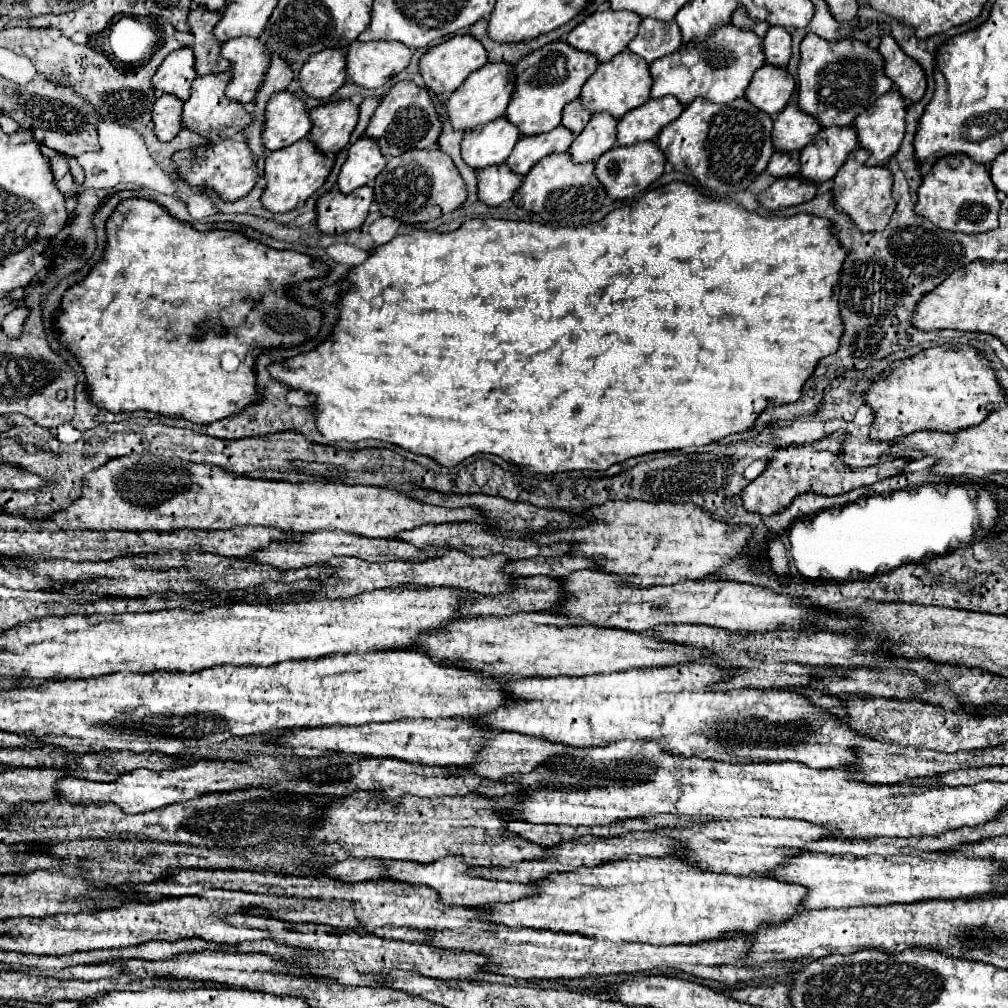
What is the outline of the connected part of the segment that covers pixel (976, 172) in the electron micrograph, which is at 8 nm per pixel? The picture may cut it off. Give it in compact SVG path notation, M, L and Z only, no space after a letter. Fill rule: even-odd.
M950 154L940 158L924 176L922 186L918 188L918 202L914 212L930 220L936 228L978 234L998 228L1000 200L996 198L996 186L992 184L986 166L976 164L966 154Z

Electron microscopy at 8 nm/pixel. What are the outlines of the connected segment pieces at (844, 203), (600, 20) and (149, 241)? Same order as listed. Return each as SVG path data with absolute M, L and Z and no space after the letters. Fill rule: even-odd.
M856 148L848 156L844 166L834 176L832 196L834 196L836 210L850 216L850 220L862 232L880 232L888 226L890 216L894 214L894 208L896 208L896 202L892 198L892 174L888 172L886 166L868 168L864 164L866 158L868 158L868 152L860 152L860 148Z
M624 10L594 12L568 34L566 42L576 50L594 54L598 62L608 62L628 46L640 22L640 16Z
M126 198L118 204L118 208L110 214L106 220L106 248L102 252L102 258L98 264L88 272L86 278L82 278L78 284L70 286L60 302L58 318L56 318L56 328L58 328L58 342L66 346L78 360L78 364L84 370L86 376L86 388L88 388L88 398L92 404L110 410L110 412L134 412L134 410L148 410L156 414L164 414L170 418L184 418L194 424L212 424L216 420L222 420L226 416L232 416L240 412L246 404L256 400L256 382L254 382L254 358L264 350L264 348L274 348L274 346L296 346L304 340L310 340L316 336L322 324L322 314L312 308L304 308L296 304L294 300L286 298L284 288L288 284L300 282L304 278L316 278L324 276L328 268L306 254L294 252L294 250L274 250L268 248L260 242L248 240L240 232L226 232L226 230L208 230L208 232L198 232L190 224L180 222L172 218L162 206L150 200L142 198Z

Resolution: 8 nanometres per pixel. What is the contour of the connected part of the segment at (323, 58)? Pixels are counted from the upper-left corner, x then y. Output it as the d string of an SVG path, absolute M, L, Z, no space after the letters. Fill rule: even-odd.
M324 50L312 56L308 64L302 66L300 88L308 98L330 100L330 96L346 82L344 76L344 52Z

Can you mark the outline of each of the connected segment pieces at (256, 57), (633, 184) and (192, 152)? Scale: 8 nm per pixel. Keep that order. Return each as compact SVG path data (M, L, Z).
M246 36L228 40L222 44L222 58L232 66L232 78L226 86L226 96L240 104L250 104L270 64L264 44L258 38Z
M640 142L636 146L626 146L626 148L616 146L608 150L596 162L594 172L612 200L626 200L626 198L634 198L636 194L648 190L650 184L656 182L664 174L664 164L666 164L664 154L656 148L656 142Z
M228 138L228 140L220 140L216 144L178 150L172 156L172 164L176 166L178 176L188 186L192 186L194 190L210 188L226 202L236 202L236 200L244 198L254 188L254 182L256 182L256 176L258 176L256 162L250 154L250 148L240 138Z

